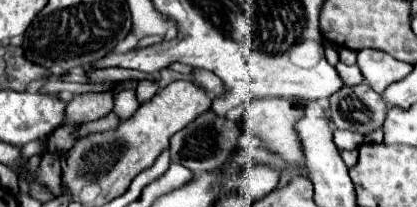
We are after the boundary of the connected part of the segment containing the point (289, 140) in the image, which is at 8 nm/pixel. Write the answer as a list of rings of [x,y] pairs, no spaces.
[[[265,97],[247,105],[247,115],[243,125],[251,137],[257,137],[261,141],[263,149],[281,155],[289,163],[297,161],[303,167],[303,155],[299,155],[299,139],[295,139],[295,129],[291,127],[291,123],[295,123],[295,115],[299,115],[299,111],[295,111],[295,105],[291,101]]]

